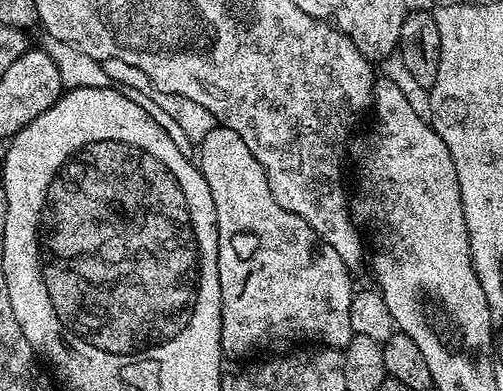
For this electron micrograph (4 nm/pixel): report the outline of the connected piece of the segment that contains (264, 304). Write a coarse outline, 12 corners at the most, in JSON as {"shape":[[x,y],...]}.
{"shape":[[217,124],[221,353],[344,348],[350,267]]}

